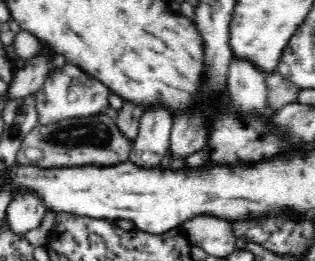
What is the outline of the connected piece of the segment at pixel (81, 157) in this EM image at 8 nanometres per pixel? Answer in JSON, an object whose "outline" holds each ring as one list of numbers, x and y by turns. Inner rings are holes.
{"outline":[[106,111,88,117,68,117,48,125,38,124,22,140,20,151,16,155,16,166,36,166,42,169,65,168,72,166,113,166,128,162,134,140,126,137,122,130,106,114]]}

